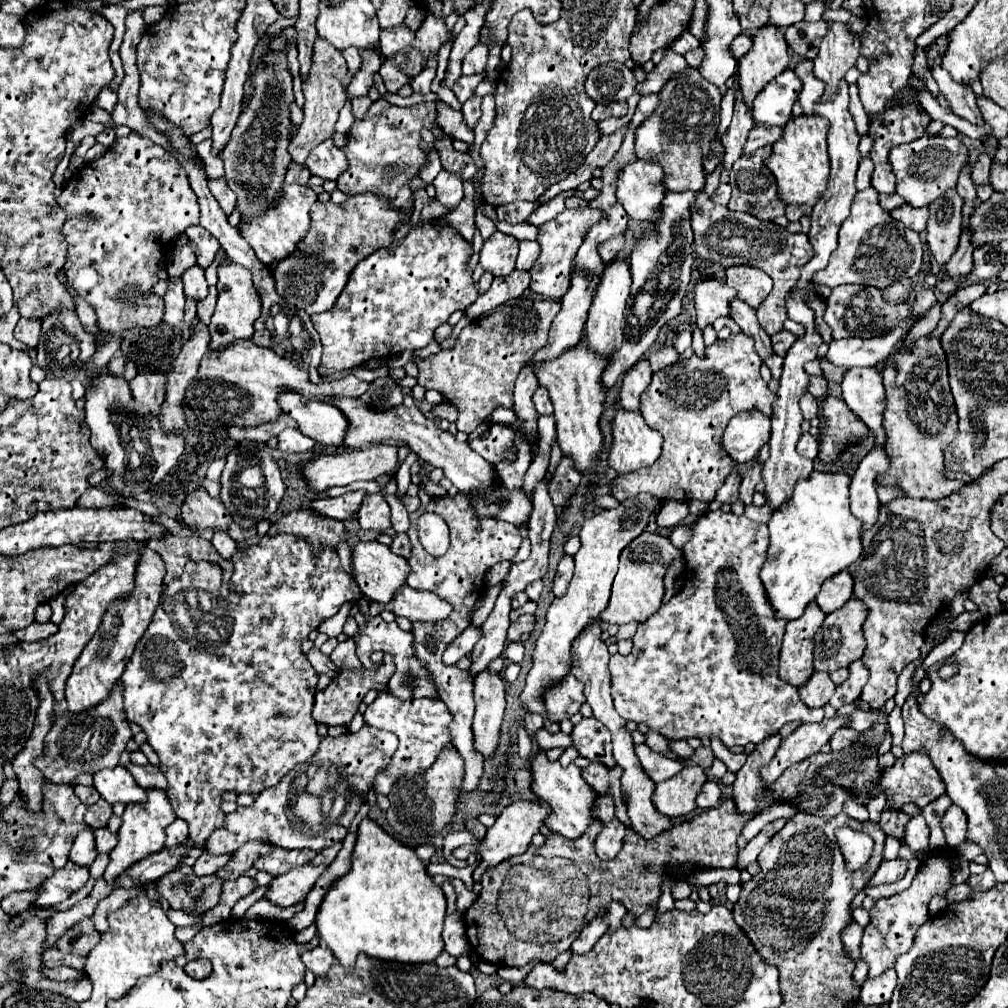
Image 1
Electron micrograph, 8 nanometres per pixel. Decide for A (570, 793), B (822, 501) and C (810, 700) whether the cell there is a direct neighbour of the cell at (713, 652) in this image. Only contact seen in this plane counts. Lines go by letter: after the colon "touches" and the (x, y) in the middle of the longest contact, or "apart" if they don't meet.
A: apart
B: touches (761, 580)
C: touches (804, 702)

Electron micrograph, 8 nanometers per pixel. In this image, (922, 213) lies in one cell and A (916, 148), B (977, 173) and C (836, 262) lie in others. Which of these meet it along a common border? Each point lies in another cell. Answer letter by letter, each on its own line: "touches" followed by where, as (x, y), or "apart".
A: touches (916, 206)
B: apart
C: touches (903, 224)

